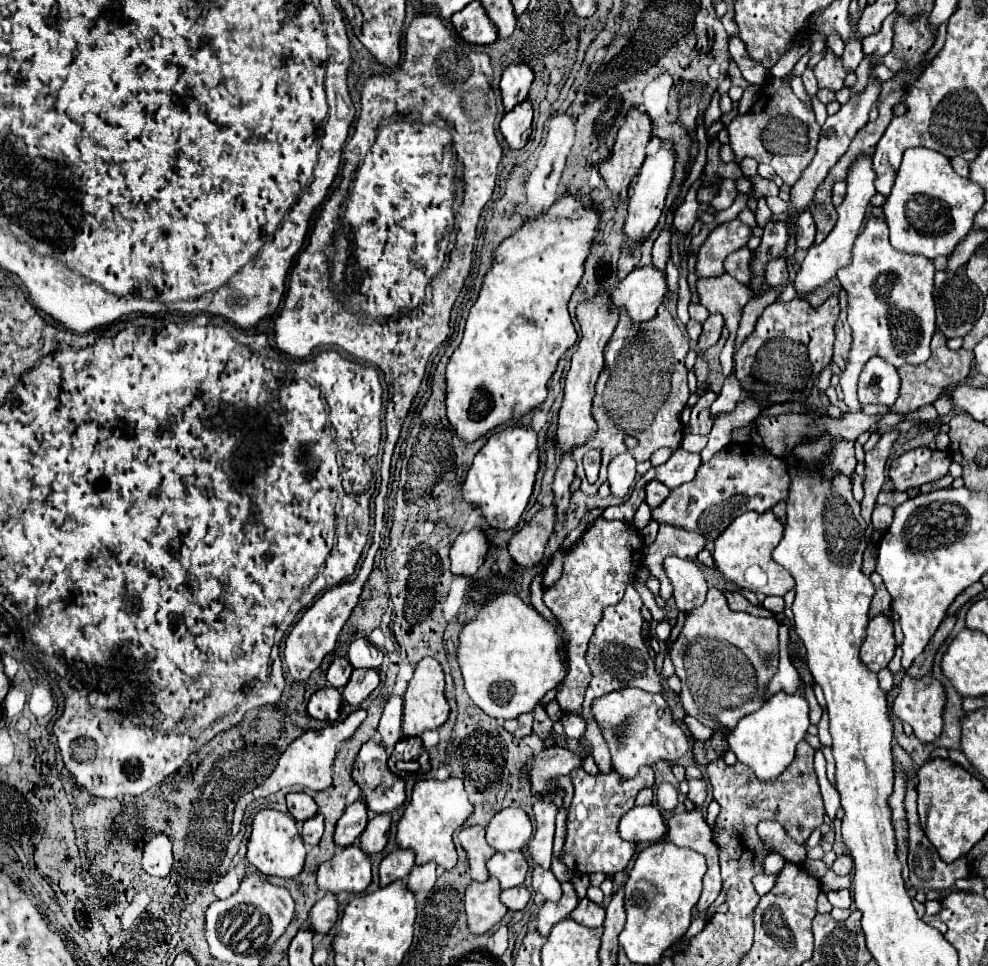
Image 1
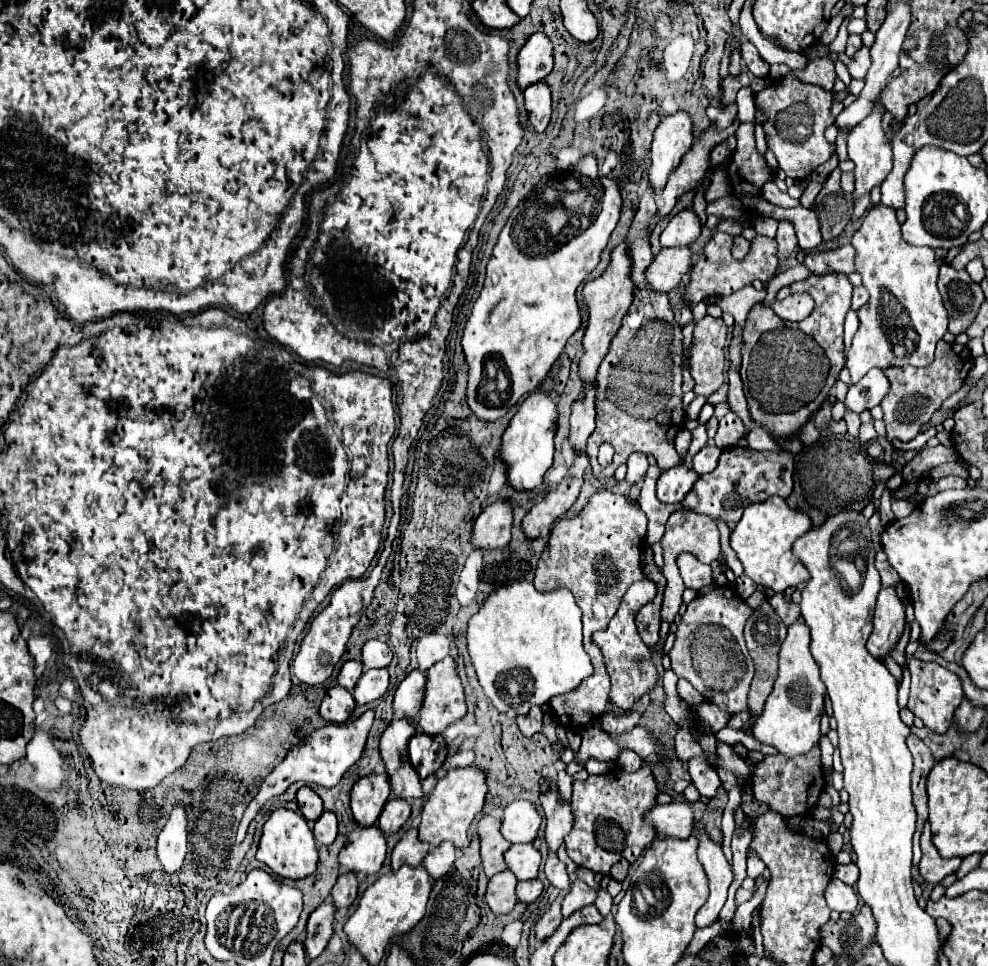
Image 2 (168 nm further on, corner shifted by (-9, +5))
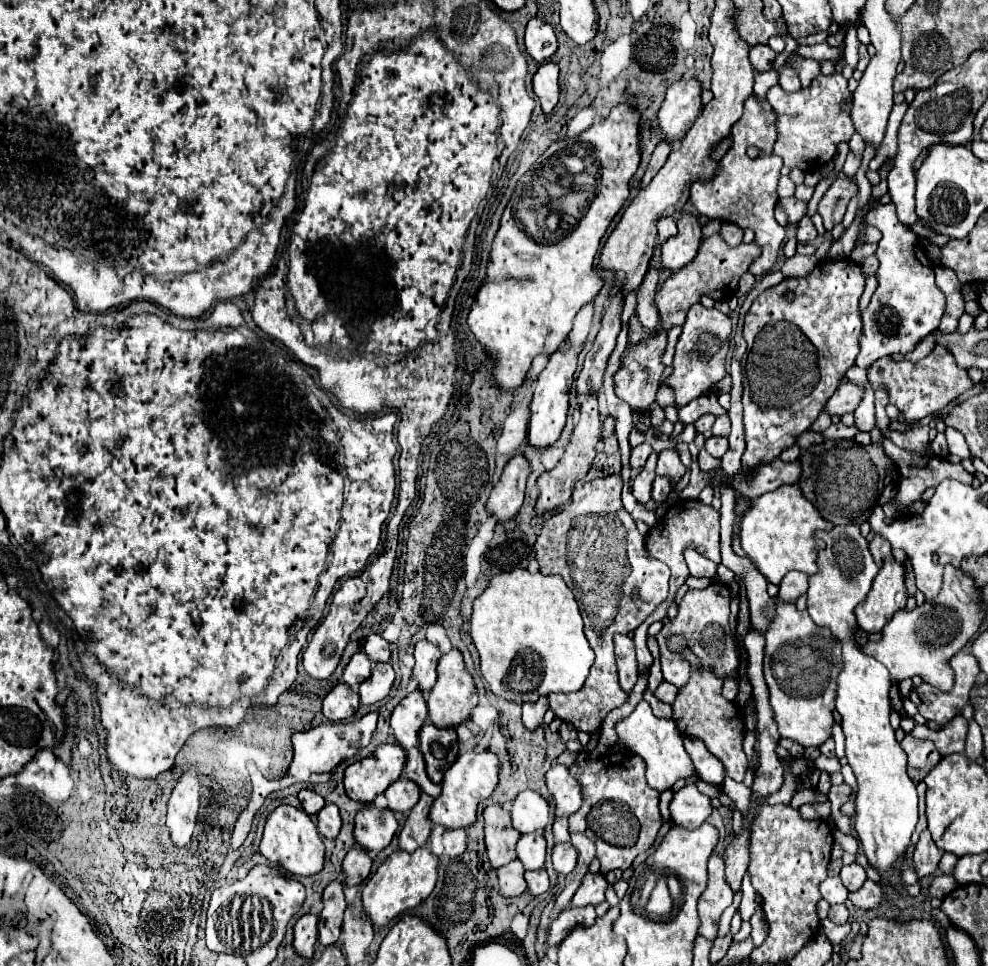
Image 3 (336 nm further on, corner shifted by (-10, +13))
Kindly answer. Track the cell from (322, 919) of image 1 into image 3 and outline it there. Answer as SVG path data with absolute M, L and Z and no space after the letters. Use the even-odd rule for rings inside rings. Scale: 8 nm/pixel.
M351 849L343 859L345 887L355 887L367 879L371 873L371 857L363 849Z

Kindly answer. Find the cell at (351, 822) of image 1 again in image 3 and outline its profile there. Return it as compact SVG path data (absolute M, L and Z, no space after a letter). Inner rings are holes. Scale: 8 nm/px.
M397 743L381 745L373 755L353 763L345 771L345 791L347 795L363 805L373 803L373 799L395 783L403 773L405 753Z

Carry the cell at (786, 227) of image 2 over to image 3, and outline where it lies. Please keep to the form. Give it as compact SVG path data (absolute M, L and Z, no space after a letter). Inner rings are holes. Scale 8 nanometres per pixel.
M789 197L789 199L779 199L779 203L783 205L787 217L789 217L789 225L797 225L801 221L801 217L805 215L807 211L807 203L803 201L797 201L795 197Z

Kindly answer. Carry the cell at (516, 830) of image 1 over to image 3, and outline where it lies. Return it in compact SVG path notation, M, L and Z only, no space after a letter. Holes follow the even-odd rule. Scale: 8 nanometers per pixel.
M523 791L515 797L511 819L513 827L519 833L541 833L547 825L549 805L547 801L535 791Z

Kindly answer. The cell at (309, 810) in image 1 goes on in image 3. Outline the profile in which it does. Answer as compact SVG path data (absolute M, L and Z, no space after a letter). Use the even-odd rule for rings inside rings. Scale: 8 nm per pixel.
M303 789L303 791L299 791L299 801L301 801L301 807L305 809L305 813L309 813L309 815L319 813L319 811L323 809L323 805L325 805L323 797L317 795L317 793L311 791L311 789Z

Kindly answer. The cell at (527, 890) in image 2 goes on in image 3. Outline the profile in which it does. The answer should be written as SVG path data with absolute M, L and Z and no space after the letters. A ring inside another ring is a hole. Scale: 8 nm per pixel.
M545 869L525 871L525 881L527 881L527 891L531 895L541 895L549 889L549 877L547 877Z

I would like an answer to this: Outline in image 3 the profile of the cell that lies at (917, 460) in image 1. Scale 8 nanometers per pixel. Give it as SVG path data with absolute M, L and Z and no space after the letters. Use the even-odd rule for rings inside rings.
M937 433L937 437L931 441L931 451L933 451L935 457L941 457L941 459L945 459L949 455L947 441L945 441L945 435L943 433Z

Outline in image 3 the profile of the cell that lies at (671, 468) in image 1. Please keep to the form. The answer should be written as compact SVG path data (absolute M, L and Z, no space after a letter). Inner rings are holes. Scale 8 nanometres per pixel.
M711 437L711 439L707 439L705 441L705 451L707 453L711 453L713 457L717 457L717 459L721 459L723 457L723 453L727 451L727 439L725 437Z

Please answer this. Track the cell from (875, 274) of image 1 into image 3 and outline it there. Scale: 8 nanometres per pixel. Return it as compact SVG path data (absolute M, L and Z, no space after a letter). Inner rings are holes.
M877 205L867 213L867 223L877 227L883 233L883 239L877 247L877 259L879 269L875 273L877 277L877 289L871 297L869 307L861 313L863 321L863 333L859 339L861 351L857 355L855 365L861 369L869 369L871 363L885 355L907 355L911 353L923 337L939 329L941 317L945 313L945 297L941 289L935 285L933 265L927 259L925 251L919 249L917 235L911 233L907 227L901 225L895 213L895 205Z

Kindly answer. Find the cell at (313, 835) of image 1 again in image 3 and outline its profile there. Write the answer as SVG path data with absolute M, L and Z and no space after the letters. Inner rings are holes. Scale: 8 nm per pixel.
M325 805L317 813L317 829L327 839L335 839L337 837L339 829L341 829L341 817L339 817L339 809L335 805Z

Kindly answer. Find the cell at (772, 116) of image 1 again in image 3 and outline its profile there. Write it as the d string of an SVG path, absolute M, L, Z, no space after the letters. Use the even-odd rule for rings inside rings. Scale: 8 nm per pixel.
M841 73L819 75L807 89L801 87L795 93L781 89L781 85L775 85L767 91L767 103L771 103L773 113L777 115L777 141L773 151L783 157L785 167L797 167L801 171L819 169L833 159L835 149L841 141L851 139L855 129L849 117L849 109L841 109L843 99L851 99L851 91L847 89L847 79Z

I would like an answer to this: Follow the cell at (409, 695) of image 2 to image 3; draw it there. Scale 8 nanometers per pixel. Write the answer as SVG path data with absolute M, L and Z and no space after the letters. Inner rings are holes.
M419 641L415 645L415 667L413 667L413 679L417 681L417 689L421 693L431 691L431 687L437 681L437 663L439 663L441 651L427 643L427 641Z

